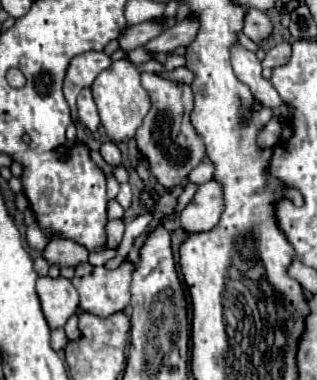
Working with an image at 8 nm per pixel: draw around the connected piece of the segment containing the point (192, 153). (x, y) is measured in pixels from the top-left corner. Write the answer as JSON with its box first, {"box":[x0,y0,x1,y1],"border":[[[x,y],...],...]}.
{"box":[136,73,206,189],"border":[[[142,73],[142,87],[148,91],[152,107],[144,117],[144,123],[136,131],[136,143],[138,149],[146,155],[152,175],[170,189],[184,183],[188,173],[206,157],[206,145],[190,123],[190,113],[194,109],[194,91],[190,85],[164,79],[156,73]]]}

